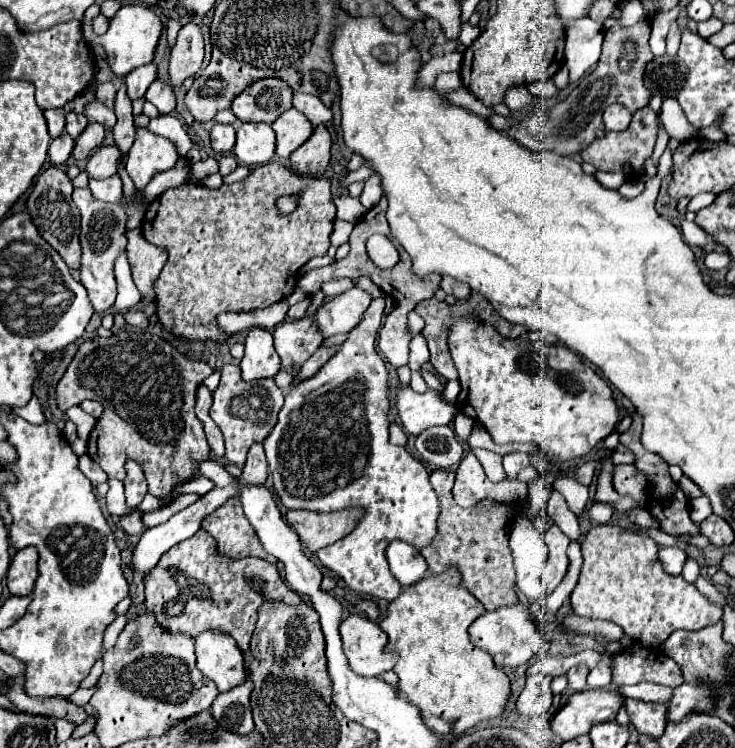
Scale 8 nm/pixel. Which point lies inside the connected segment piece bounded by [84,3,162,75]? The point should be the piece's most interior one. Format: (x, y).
(130, 41)

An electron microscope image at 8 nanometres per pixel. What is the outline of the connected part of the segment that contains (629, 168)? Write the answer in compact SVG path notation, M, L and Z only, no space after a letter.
M650 107L638 109L632 115L632 123L628 129L614 133L614 131L606 131L604 137L592 141L582 153L582 161L592 163L598 171L622 171L626 175L626 179L640 179L642 177L642 165L644 161L652 155L654 151L654 143L660 131L660 121L658 121L658 113Z

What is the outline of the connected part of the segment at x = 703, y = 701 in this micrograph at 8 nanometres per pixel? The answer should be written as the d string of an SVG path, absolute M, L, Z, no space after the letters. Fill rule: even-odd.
M682 683L674 689L674 697L668 705L668 721L680 721L688 711L712 711L710 689L696 683Z

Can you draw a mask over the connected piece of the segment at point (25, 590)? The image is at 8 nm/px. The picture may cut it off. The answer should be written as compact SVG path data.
M34 547L20 549L10 563L6 583L12 595L30 595L38 577L38 551Z

